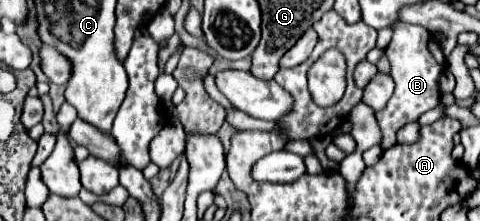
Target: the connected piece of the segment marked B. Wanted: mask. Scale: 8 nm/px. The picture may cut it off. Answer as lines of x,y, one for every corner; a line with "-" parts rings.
400,21
394,25
394,37
392,37
390,45
386,47
386,55
388,55
388,61
392,63
396,91
394,91
392,99
388,101
386,109
375,113
375,118
378,119
378,125
382,131
382,143
380,144
382,150
396,144
396,131
402,125
416,121
422,113
426,113
428,109
434,109
438,105
438,101
440,101
438,77
444,71
444,63
446,63
440,43
434,39
432,33
428,33
428,29
424,29
420,25
400,23

